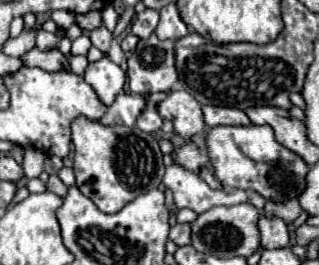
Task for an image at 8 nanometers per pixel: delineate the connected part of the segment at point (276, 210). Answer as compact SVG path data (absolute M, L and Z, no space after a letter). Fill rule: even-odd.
M289 198L289 200L283 200L283 202L280 203L268 200L263 208L263 214L267 218L277 216L287 224L295 221L301 212L302 209L296 198Z

